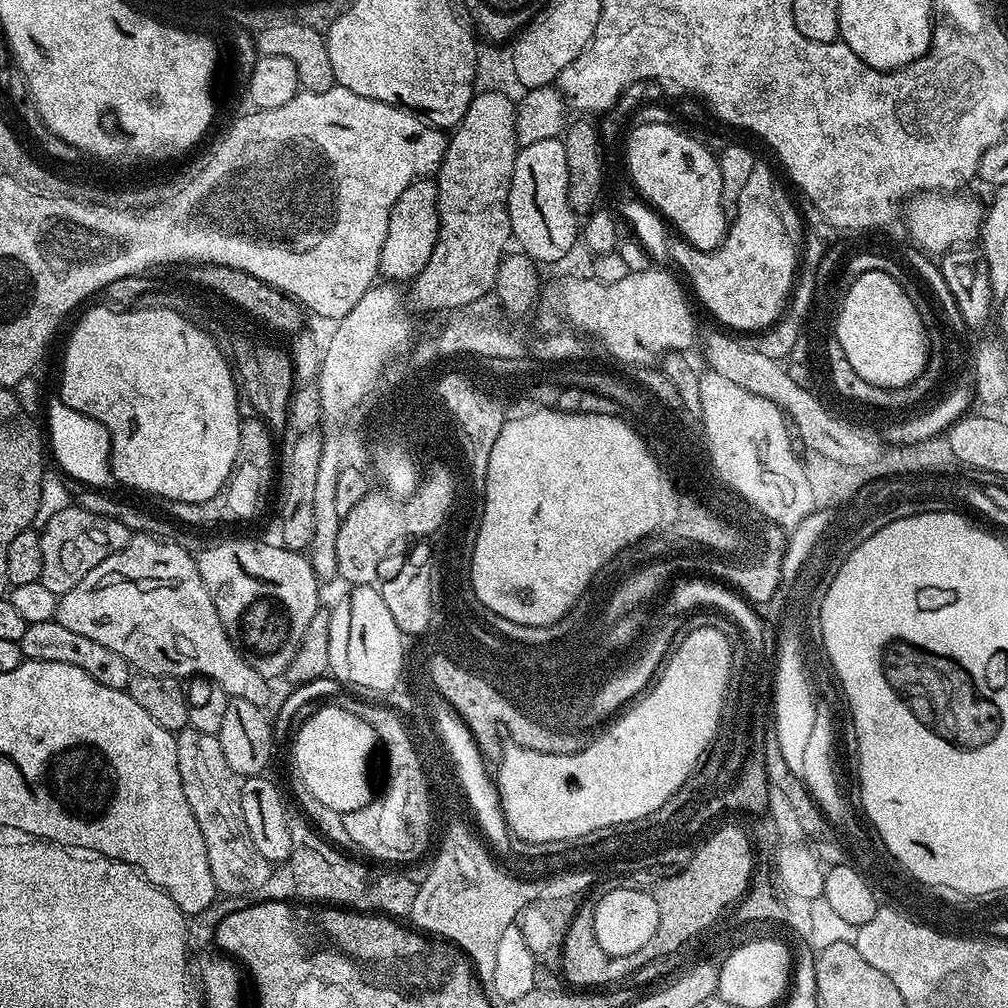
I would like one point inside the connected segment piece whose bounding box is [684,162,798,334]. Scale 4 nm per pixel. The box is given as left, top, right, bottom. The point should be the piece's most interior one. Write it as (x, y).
(746, 282)

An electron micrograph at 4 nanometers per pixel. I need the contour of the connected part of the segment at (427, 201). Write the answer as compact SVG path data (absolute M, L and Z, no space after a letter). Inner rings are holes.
M435 179L416 180L410 186L406 186L406 190L402 190L398 202L394 202L390 210L386 226L386 242L382 242L380 276L392 282L404 279L407 281L416 277L424 269L426 262L430 262L430 254L434 254L439 229L438 190Z

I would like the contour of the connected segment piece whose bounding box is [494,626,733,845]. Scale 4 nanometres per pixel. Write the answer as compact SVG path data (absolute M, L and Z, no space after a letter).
M711 626L694 629L680 642L667 657L651 687L627 711L617 715L599 733L601 736L597 740L589 739L579 752L561 756L542 754L513 743L501 751L500 769L495 770L494 781L499 789L505 822L517 841L526 840L529 845L558 842L581 838L592 830L600 832L600 824L612 826L612 820L632 820L632 816L644 819L644 812L653 812L652 808L656 808L656 804L660 804L660 800L664 800L664 796L668 796L668 792L688 776L688 768L696 764L700 748L708 744L708 736L712 736L712 728L716 728L720 692L724 692L724 682L730 678L732 669L733 646Z

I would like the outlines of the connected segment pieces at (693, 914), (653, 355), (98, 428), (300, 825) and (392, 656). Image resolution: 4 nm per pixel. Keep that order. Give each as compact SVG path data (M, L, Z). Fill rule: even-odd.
M732 822L726 825L726 829L728 832L721 832L718 828L720 836L715 836L716 840L712 840L712 846L706 850L708 854L704 856L704 876L683 876L681 872L675 873L673 876L674 896L662 897L662 894L654 894L660 907L658 930L654 930L654 938L650 938L650 942L646 942L646 946L642 946L642 950L634 950L634 954L625 956L606 954L606 950L602 950L602 946L598 946L598 938L594 938L594 907L591 903L581 903L570 922L570 930L566 930L566 942L562 946L559 971L562 973L563 979L580 990L600 988L603 984L616 986L616 976L624 976L624 972L632 972L632 968L636 968L636 964L644 964L644 960L648 960L648 956L660 956L660 952L668 952L668 948L676 948L676 944L680 944L680 940L684 940L684 936L692 936L692 932L696 932L696 928L704 929L704 924L708 924L708 920L712 920L712 916L716 916L716 912L720 912L720 908L724 908L724 904L728 904L728 900L732 900L732 896L736 896L736 892L740 892L740 888L744 888L744 876L754 876L752 844L748 841L747 834ZM690 882L696 882L696 884L700 882L706 888L684 888Z
M653 266L648 270L642 270L641 273L628 272L626 278L621 278L618 282L603 284L600 280L589 278L589 280L564 280L560 284L560 289L556 292L556 308L567 319L569 325L581 325L590 332L602 337L602 346L605 348L607 355L615 360L619 360L621 365L631 366L630 364L652 364L668 355L669 352L687 353L688 347L696 340L696 324L692 321L692 312L688 309L688 300L684 297L684 292L680 289L680 284L668 272L663 272L663 267Z
M52 398L49 402L46 418L48 446L59 466L85 487L109 487L114 480L111 466L112 436L106 426L80 411L70 410L70 406L66 406L59 398Z
M288 807L286 822L290 825L292 884L301 896L301 901L319 902L324 906L339 906L345 910L383 914L393 918L408 916L406 909L412 904L412 884L369 876L359 865L341 860L340 856L326 846L327 840L312 827L299 807Z
M357 584L347 589L348 596L344 596L336 605L331 605L330 611L330 672L334 677L337 676L344 684L353 684L356 688L369 688L372 692L388 692L392 687L399 685L402 680L400 668L400 644L405 640L405 634L398 630L398 622L394 622L393 616L390 614L390 609L386 606L386 602L382 602L382 594L379 587L370 584Z

